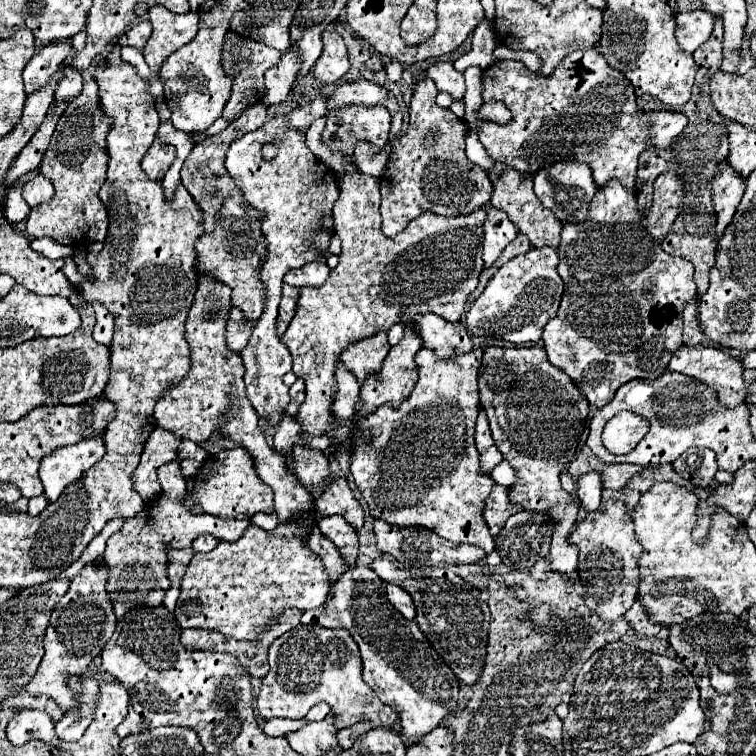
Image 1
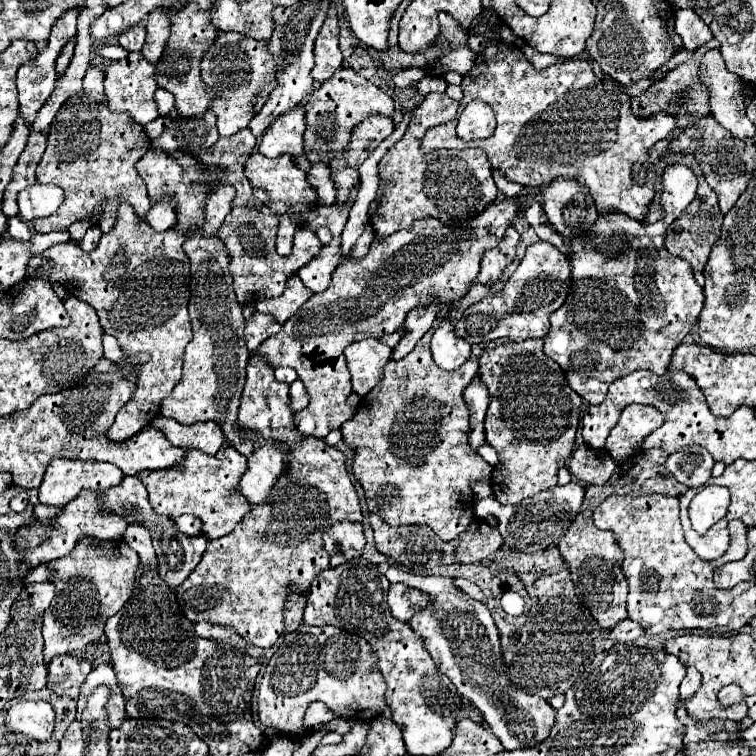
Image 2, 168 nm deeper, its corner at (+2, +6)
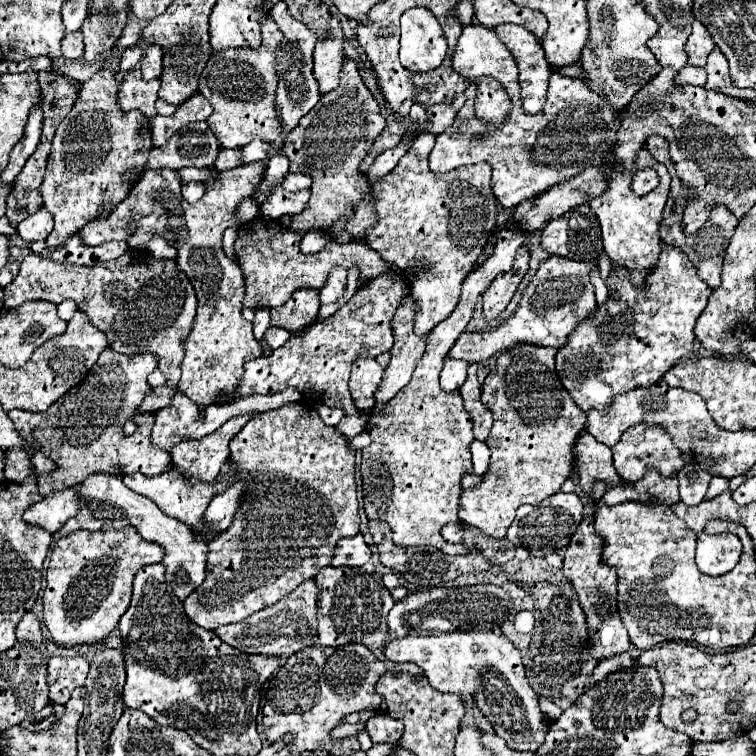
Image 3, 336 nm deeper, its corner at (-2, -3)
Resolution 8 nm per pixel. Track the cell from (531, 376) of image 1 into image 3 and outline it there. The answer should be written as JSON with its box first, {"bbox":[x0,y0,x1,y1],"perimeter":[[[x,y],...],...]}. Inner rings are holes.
{"bbox":[459,344,587,538],"perimeter":[[[517,344],[511,348],[511,352],[505,352],[497,358],[495,366],[483,380],[483,404],[493,412],[495,418],[493,428],[485,440],[491,450],[491,464],[477,488],[463,490],[459,518],[493,538],[505,538],[505,532],[515,518],[515,510],[521,504],[535,506],[547,496],[557,494],[563,482],[573,474],[573,448],[579,432],[585,428],[587,414],[577,404],[573,404],[573,398],[559,382],[555,372],[555,352],[555,348]]]}

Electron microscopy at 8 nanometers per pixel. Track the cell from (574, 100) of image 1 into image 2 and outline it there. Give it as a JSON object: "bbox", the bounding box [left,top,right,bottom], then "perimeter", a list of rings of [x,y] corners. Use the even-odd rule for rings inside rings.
{"bbox":[421,23,677,221],"perimeter":[[[477,23],[473,33],[487,37],[487,47],[477,55],[475,67],[463,77],[461,89],[463,89],[463,99],[459,101],[459,113],[465,109],[467,103],[479,99],[485,101],[487,105],[493,107],[495,117],[497,117],[497,129],[495,135],[483,141],[471,141],[465,143],[457,137],[455,125],[457,119],[449,123],[441,123],[437,127],[431,127],[427,135],[423,137],[421,151],[437,151],[437,149],[469,149],[469,147],[481,147],[493,169],[501,171],[507,181],[519,183],[523,187],[541,187],[551,183],[553,179],[565,177],[565,179],[577,179],[583,183],[597,205],[599,215],[607,213],[623,213],[635,221],[645,221],[645,215],[649,211],[649,205],[655,195],[655,173],[647,173],[647,183],[635,185],[631,181],[631,165],[633,163],[643,163],[649,165],[649,147],[657,141],[665,139],[675,127],[677,127],[677,117],[671,115],[658,114],[646,119],[637,119],[631,113],[631,103],[629,97],[615,87],[615,83],[605,83],[599,77],[593,75],[591,63],[589,61],[563,61],[559,65],[551,65],[545,69],[535,69],[523,51],[515,45],[507,45],[501,39],[489,37],[491,25],[487,23]]]}

